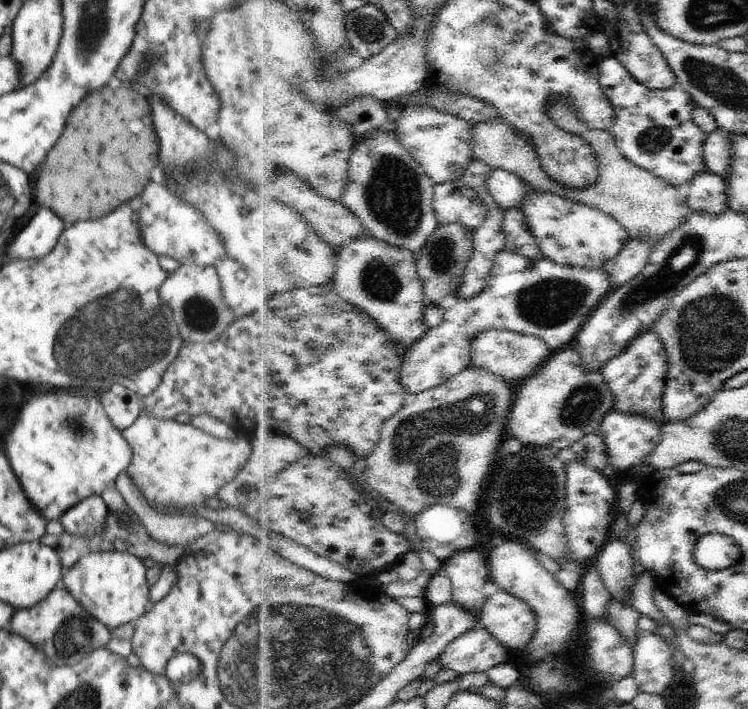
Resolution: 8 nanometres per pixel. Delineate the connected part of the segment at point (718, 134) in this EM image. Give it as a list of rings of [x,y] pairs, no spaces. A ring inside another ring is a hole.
[[[718,129],[710,133],[702,153],[704,153],[705,168],[725,180],[731,166],[731,143],[727,134]]]

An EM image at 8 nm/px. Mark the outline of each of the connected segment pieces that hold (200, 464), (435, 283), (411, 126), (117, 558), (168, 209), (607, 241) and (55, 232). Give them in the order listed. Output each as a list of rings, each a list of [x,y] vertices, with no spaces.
[[[145,411],[140,412],[136,421],[122,431],[122,435],[128,442],[133,455],[127,472],[152,508],[156,504],[178,508],[186,505],[206,506],[204,504],[206,498],[216,497],[218,491],[227,482],[240,480],[241,483],[249,484],[251,481],[249,461],[253,448],[250,439],[241,435],[210,434],[194,427],[191,423],[179,424],[174,419],[160,419]]]
[[[456,222],[452,225],[440,226],[439,230],[430,238],[424,251],[419,255],[419,272],[426,288],[426,305],[449,306],[461,294],[465,282],[468,264],[472,261],[475,248],[476,230]]]
[[[409,107],[392,129],[437,184],[463,180],[470,164],[475,160],[475,124],[464,118],[440,113],[434,108]]]
[[[94,552],[78,560],[74,567],[64,570],[64,586],[71,596],[110,631],[132,623],[142,616],[151,602],[146,579],[146,564],[142,558],[128,552]]]
[[[152,182],[140,198],[140,226],[142,241],[158,257],[161,255],[175,259],[180,265],[215,266],[227,257],[225,246],[216,230],[190,203],[186,203],[182,196],[170,193],[162,184]]]
[[[541,189],[528,195],[522,208],[544,258],[562,265],[609,268],[632,237],[620,220],[604,210]]]
[[[42,208],[7,246],[8,256],[12,259],[46,256],[56,246],[62,230],[64,222],[52,210]]]

